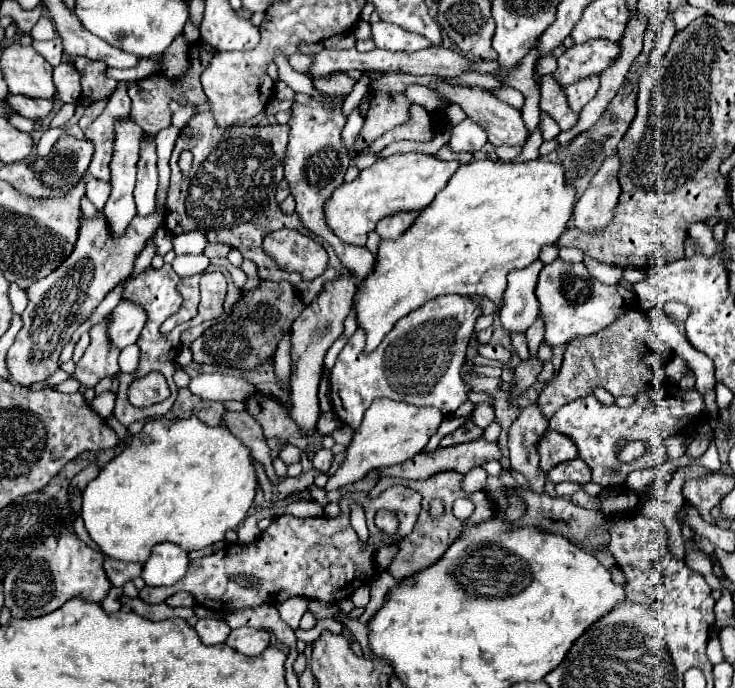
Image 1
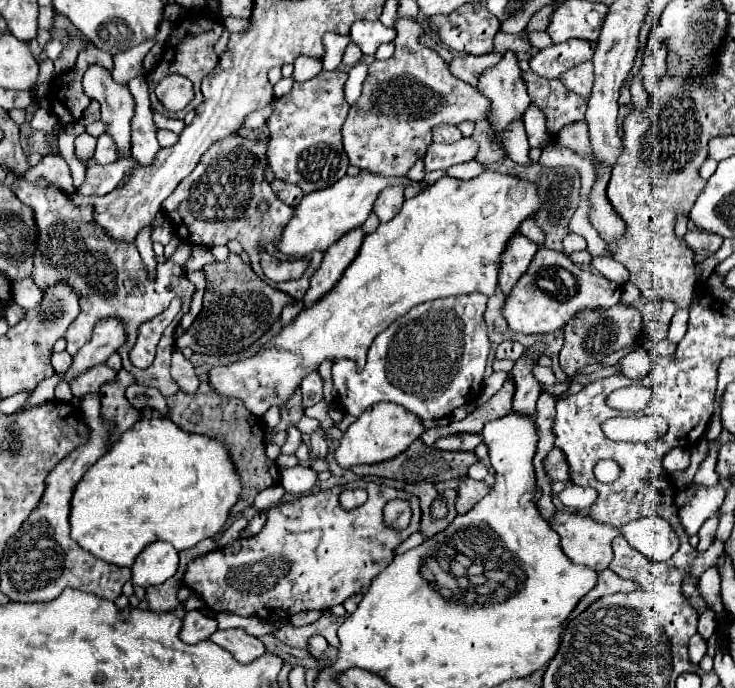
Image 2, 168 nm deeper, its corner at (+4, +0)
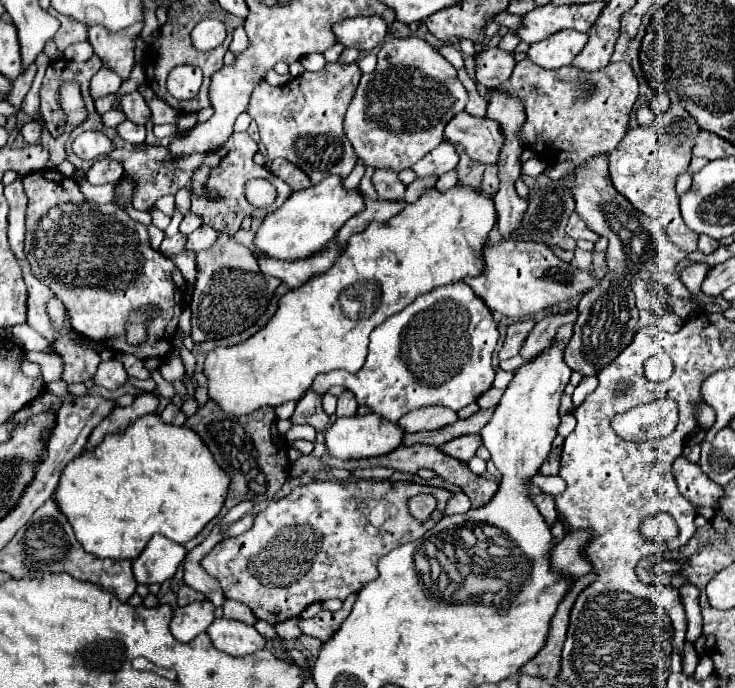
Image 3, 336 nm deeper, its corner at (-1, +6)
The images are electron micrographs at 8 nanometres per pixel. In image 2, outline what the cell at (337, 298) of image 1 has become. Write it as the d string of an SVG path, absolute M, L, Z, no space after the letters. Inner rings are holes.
M356 227L356 229L348 231L342 239L338 239L334 245L328 247L328 251L324 253L322 265L312 275L310 289L304 295L304 305L306 307L316 303L316 299L320 299L320 295L328 293L338 283L338 279L342 277L344 269L358 255L362 239L364 239L364 231L362 231L362 227Z

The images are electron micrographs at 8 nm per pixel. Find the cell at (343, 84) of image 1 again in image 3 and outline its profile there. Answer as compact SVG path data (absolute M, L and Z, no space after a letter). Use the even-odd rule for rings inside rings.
M327 63L323 71L309 73L291 79L283 87L273 87L263 81L255 87L247 113L257 121L261 143L267 147L269 159L287 159L307 173L311 183L319 183L325 177L347 177L357 155L343 135L343 117L353 99L361 71L357 63Z

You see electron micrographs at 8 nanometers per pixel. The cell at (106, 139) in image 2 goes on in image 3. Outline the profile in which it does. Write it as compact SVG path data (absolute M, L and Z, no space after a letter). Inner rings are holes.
M128 119L117 125L117 133L119 133L119 135L125 139L125 141L135 143L135 145L145 141L145 127L133 125L133 123Z

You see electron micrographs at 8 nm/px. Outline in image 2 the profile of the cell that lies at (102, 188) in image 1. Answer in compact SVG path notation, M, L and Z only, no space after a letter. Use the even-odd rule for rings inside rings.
M134 157L118 159L108 165L90 163L86 167L86 181L82 183L82 187L78 191L82 195L106 195L122 181L124 173L128 173L136 165L138 165L138 161Z

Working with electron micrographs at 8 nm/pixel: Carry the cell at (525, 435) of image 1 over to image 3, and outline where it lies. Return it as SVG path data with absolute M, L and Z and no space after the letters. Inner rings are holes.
M561 313L561 315L547 315L543 321L539 321L531 333L525 339L525 345L521 349L521 357L525 361L533 361L533 357L537 357L537 353L543 353L553 341L555 341L555 333L557 327L565 325L567 321L575 321L577 313Z

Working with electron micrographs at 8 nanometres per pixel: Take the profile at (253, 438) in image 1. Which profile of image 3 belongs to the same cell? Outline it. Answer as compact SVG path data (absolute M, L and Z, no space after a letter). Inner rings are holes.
M293 425L293 427L285 433L285 439L287 439L289 443L293 443L293 441L297 441L297 439L309 439L309 441L313 441L313 439L315 439L315 429L309 427L309 425Z

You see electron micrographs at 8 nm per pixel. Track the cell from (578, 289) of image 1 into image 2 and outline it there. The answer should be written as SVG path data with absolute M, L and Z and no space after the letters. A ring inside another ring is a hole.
M538 249L528 271L516 281L510 295L502 303L502 317L508 327L516 333L556 333L562 329L568 319L572 319L580 309L590 307L612 307L620 301L622 285L608 281L602 275L576 265L568 255L562 255L552 249Z

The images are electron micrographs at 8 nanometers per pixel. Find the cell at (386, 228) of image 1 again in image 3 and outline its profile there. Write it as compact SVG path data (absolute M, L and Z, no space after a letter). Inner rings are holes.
M377 169L373 175L373 185L379 193L381 199L387 201L403 201L407 185L403 185L397 177L397 173L393 171L385 171L385 169Z

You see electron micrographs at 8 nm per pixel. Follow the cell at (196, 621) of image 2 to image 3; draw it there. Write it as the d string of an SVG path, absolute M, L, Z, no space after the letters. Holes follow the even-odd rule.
M199 601L189 603L185 607L177 607L173 621L171 621L171 633L183 641L193 641L199 633L205 633L207 627L215 619L215 607L211 601Z

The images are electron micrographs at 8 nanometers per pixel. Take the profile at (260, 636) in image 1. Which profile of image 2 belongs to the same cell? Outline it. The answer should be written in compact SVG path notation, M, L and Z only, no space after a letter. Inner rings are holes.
M218 629L210 641L220 645L222 649L230 651L232 657L240 663L250 663L256 657L260 657L266 649L258 637L248 635L244 629Z

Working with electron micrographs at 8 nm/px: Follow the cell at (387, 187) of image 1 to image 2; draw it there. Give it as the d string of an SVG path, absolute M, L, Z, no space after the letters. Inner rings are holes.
M360 171L356 177L342 177L334 185L308 193L300 199L298 207L294 207L294 217L288 221L288 225L282 229L282 235L274 241L274 247L284 255L308 255L312 251L326 251L336 239L340 239L344 233L348 233L354 227L360 227L376 201L376 195L384 187L408 187L412 185L408 177L404 179L384 179L382 175L372 175L366 171Z

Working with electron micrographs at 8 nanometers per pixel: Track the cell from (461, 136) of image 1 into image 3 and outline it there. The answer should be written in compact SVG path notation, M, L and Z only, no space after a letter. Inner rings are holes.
M443 141L437 149L433 149L431 153L427 153L421 161L417 161L413 165L413 171L417 173L417 177L425 177L425 175L443 175L451 169L455 169L459 163L459 153L457 147L449 141Z

